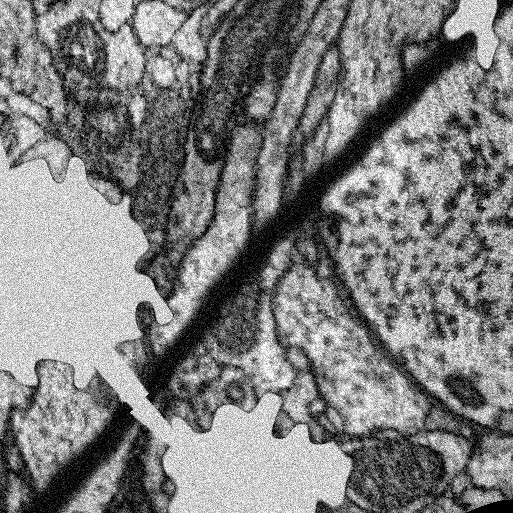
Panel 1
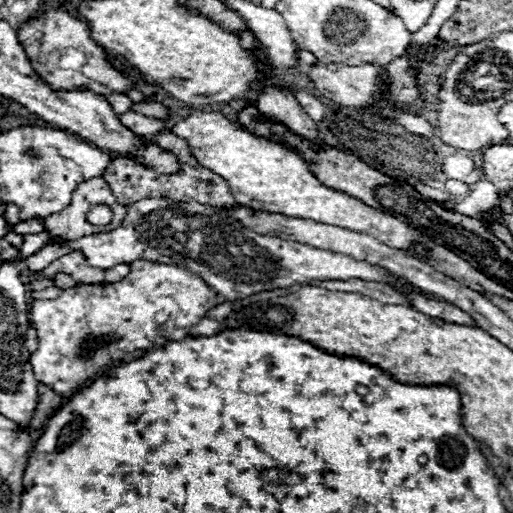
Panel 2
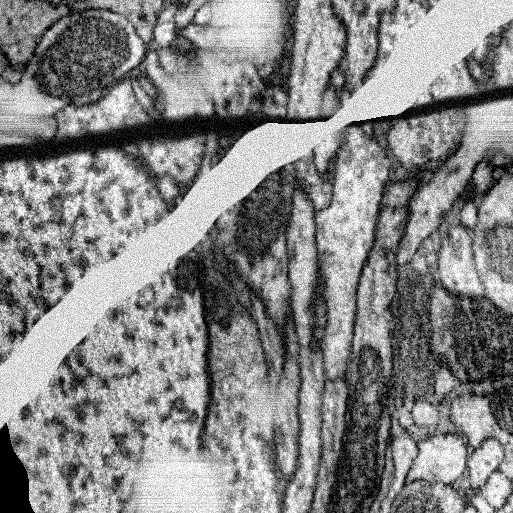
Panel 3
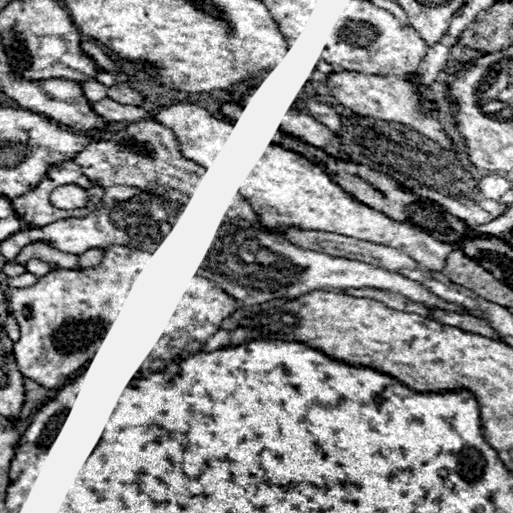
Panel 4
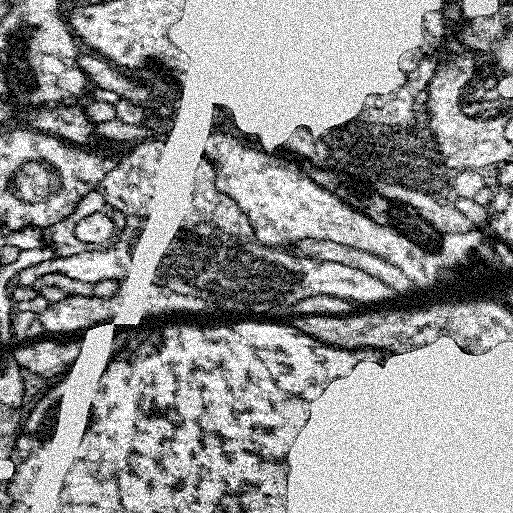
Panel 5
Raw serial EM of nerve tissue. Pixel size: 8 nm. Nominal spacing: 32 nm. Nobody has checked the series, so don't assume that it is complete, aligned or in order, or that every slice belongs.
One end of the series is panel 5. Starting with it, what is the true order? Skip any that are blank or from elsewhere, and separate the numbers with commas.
5, 4, 2, 1, 3

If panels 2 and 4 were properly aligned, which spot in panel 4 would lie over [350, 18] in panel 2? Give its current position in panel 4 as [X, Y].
[361, 24]

